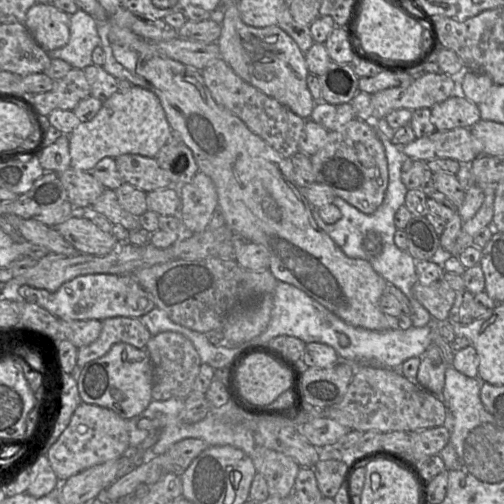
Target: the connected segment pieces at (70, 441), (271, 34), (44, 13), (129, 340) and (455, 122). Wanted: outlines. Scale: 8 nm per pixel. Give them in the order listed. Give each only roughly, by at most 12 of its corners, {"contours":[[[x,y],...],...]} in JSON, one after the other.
{"contours":[[[81,402],[45,454],[60,482],[130,452],[127,420]],[[236,2],[216,42],[245,82],[309,119],[305,56],[278,26],[245,24]],[[51,3],[28,9],[24,25],[45,51],[68,43],[70,16]],[[132,317],[101,321],[99,337],[78,348],[77,369],[119,342],[145,349],[152,335]],[[457,93],[431,108],[436,131],[471,128],[477,104]]]}

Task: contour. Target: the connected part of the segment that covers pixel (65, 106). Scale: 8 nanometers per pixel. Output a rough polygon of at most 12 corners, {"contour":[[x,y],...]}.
{"contour":[[72,67],[51,90],[23,95],[40,116],[73,111],[91,92]]}

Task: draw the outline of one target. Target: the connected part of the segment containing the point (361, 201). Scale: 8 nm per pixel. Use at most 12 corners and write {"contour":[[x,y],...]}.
{"contour":[[371,122],[329,131],[290,158],[296,183],[330,187],[365,214],[389,174]]}

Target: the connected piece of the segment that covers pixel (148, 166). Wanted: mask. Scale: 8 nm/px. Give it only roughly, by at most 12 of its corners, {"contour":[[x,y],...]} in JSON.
{"contour":[[123,154],[123,181],[147,193],[171,186],[154,158]]}

